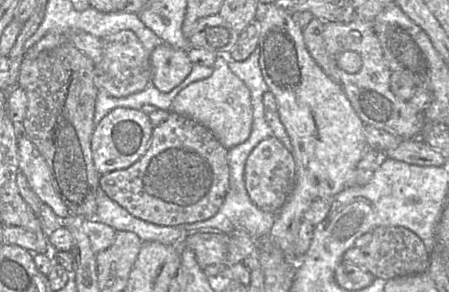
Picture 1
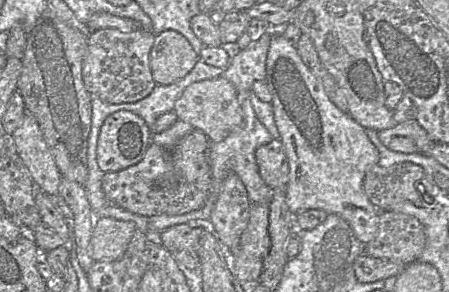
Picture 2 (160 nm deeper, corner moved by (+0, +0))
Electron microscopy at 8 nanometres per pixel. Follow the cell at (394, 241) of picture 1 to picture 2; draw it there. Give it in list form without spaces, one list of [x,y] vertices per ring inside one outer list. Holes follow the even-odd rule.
[[[381,211],[376,237],[363,245],[363,253],[410,265],[419,260],[426,244],[424,226],[414,216]]]

